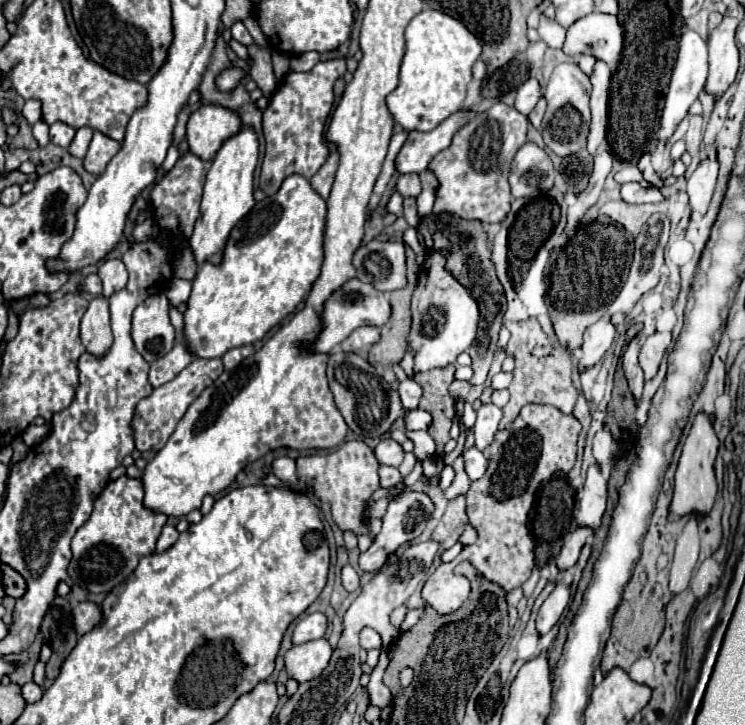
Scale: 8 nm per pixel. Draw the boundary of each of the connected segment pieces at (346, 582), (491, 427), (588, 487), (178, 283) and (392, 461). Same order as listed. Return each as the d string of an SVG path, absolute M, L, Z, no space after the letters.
M346 565L344 569L342 569L342 585L344 585L344 589L346 591L356 591L356 589L360 589L360 577L358 577L358 573L350 567L350 565Z
M494 403L482 405L478 409L478 419L476 419L476 425L474 425L474 439L476 439L478 451L484 451L492 443L494 433L498 431L500 419L502 419L502 411Z
M592 463L588 467L586 483L580 497L580 513L578 513L578 525L588 523L588 527L596 529L600 525L600 519L606 509L606 477L602 475L598 463Z
M174 279L174 281L170 283L168 291L166 291L168 301L170 301L172 305L176 305L176 307L178 307L180 303L186 303L186 301L188 301L188 295L190 295L190 289L192 289L190 281L184 281L184 279Z
M382 439L378 443L378 447L374 449L374 455L380 465L390 465L390 467L400 467L400 463L404 459L402 447L392 439Z

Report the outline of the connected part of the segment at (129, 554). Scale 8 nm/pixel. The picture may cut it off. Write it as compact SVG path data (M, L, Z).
M124 475L108 483L108 487L96 499L90 519L72 539L72 561L68 571L76 585L86 587L90 593L108 593L136 569L140 557L154 553L156 539L166 523L166 515L148 511L142 505L142 499L144 489L140 479L128 479Z

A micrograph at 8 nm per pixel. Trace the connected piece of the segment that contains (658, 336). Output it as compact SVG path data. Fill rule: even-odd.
M654 333L640 347L638 361L640 361L640 367L644 371L646 381L656 375L656 371L660 367L660 361L662 361L662 357L664 357L666 347L670 345L670 341L672 341L672 335L670 333Z

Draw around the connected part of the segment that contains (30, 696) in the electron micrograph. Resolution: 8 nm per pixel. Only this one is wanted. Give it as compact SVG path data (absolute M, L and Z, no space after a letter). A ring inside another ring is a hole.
M30 681L30 683L26 683L26 685L22 687L22 697L24 697L26 703L36 703L42 695L44 695L44 691L42 691L34 681Z

